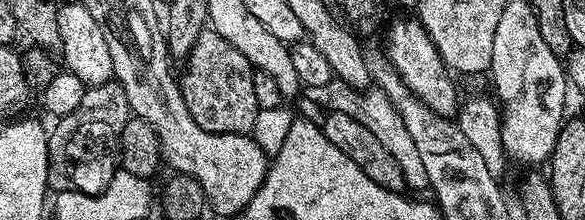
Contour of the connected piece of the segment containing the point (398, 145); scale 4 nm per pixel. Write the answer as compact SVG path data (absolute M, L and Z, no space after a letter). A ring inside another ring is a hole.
M335 78L328 82L328 86L306 88L304 96L312 103L326 108L327 113L339 112L348 114L348 118L356 118L360 122L360 126L364 126L364 130L370 131L380 141L380 146L384 146L384 150L388 150L388 154L392 154L392 158L396 158L396 166L400 166L400 174L404 174L406 183L411 189L427 187L428 170L424 170L424 161L416 150L416 142L412 142L412 138L408 134L408 126L404 126L404 118L400 118L400 114L394 109L394 104L387 98L385 92L374 86L369 87L366 91L358 91L352 86L348 86L348 83Z

